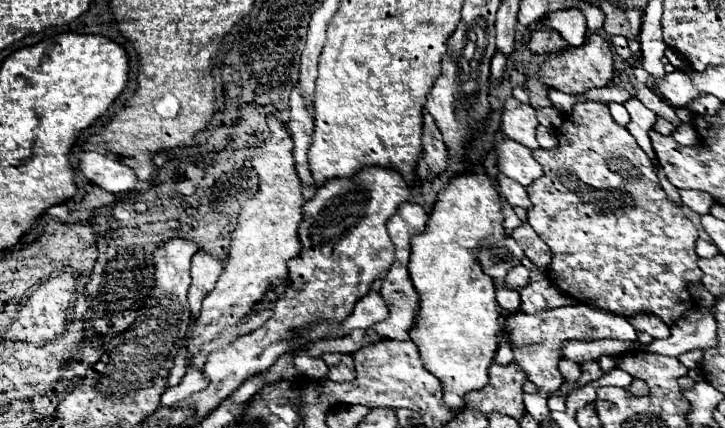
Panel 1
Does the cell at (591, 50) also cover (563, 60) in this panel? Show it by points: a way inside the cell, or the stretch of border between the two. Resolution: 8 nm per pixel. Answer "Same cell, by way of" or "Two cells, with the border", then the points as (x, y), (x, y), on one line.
Same cell, by way of (581, 64), (563, 59)

